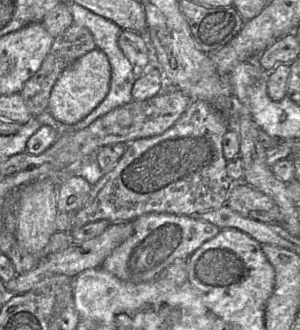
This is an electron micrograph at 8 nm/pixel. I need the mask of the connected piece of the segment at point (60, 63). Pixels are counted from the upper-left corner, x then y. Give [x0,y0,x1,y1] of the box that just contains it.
[19,24,96,117]

